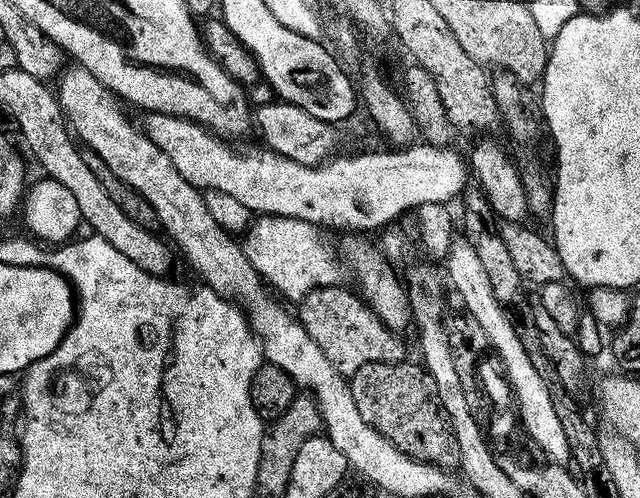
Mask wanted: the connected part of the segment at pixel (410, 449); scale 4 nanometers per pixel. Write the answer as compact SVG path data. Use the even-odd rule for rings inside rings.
M370 362L362 370L351 373L350 383L354 404L362 418L378 434L382 434L400 452L424 464L452 470L459 465L458 439L452 433L451 422L443 410L437 383L423 363Z

